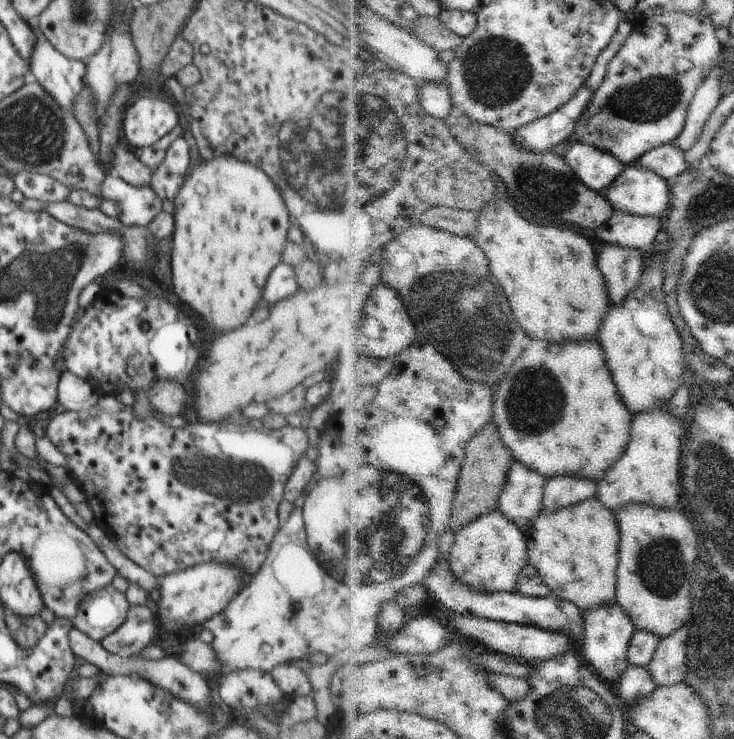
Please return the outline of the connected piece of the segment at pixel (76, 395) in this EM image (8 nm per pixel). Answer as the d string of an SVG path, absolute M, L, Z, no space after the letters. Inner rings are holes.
M66 371L57 386L59 402L66 411L87 411L98 402L99 395L86 379Z

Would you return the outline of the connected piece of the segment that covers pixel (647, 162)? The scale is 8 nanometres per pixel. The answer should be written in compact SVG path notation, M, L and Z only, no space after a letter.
M668 143L651 150L636 164L641 164L648 170L656 171L670 182L679 180L690 170L689 164L686 162L686 151L674 143Z

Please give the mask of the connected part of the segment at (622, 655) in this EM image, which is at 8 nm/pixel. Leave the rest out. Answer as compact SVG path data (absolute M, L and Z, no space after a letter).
M619 602L583 613L586 614L587 622L587 635L584 638L582 648L583 654L595 668L600 678L608 683L614 681L621 686L627 670L632 665L629 661L629 650L634 635L638 631L634 621L629 614L626 614Z

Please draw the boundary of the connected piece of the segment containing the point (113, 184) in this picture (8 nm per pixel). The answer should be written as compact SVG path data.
M106 173L101 184L102 200L115 200L122 207L119 219L126 226L146 226L162 212L162 199L152 187L138 188Z

